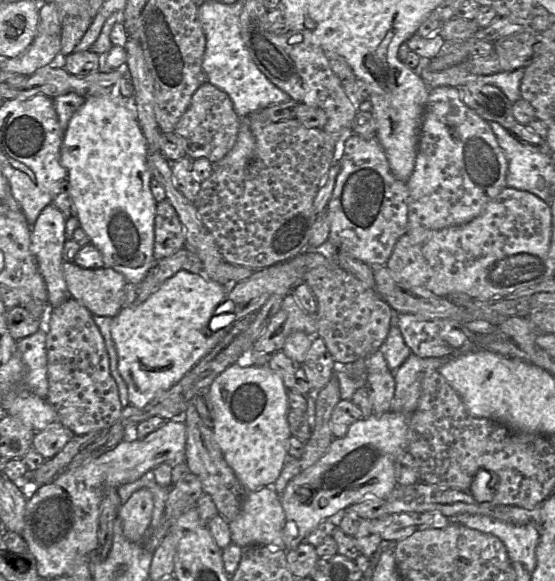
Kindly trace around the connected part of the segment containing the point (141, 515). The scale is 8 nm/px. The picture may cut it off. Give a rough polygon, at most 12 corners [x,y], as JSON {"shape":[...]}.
{"shape":[[135,491],[118,516],[127,539],[141,541],[151,523],[153,495]]}

